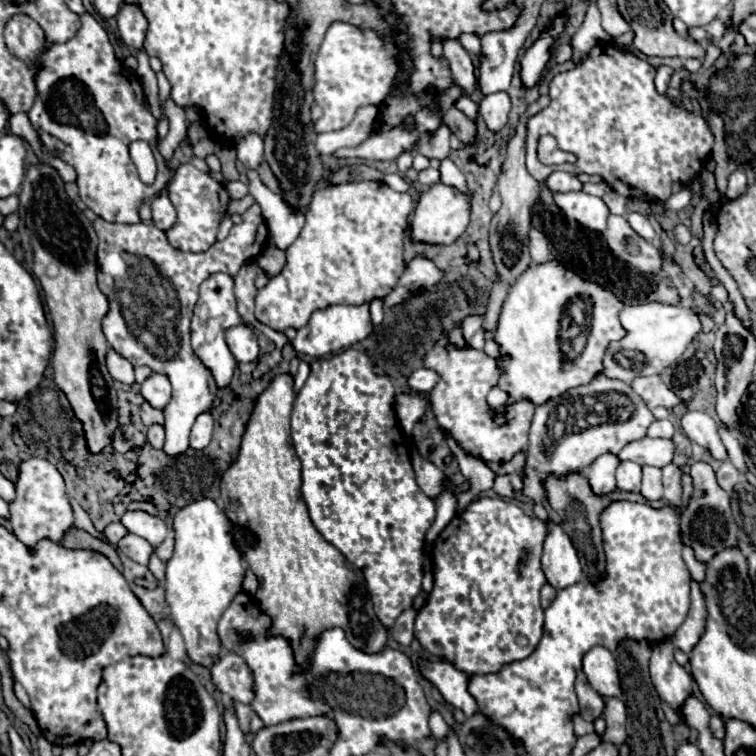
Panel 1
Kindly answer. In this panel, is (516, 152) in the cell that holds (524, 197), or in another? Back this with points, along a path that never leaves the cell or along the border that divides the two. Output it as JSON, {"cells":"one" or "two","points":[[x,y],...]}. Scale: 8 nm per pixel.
{"cells":"one","points":[[521,175]]}

